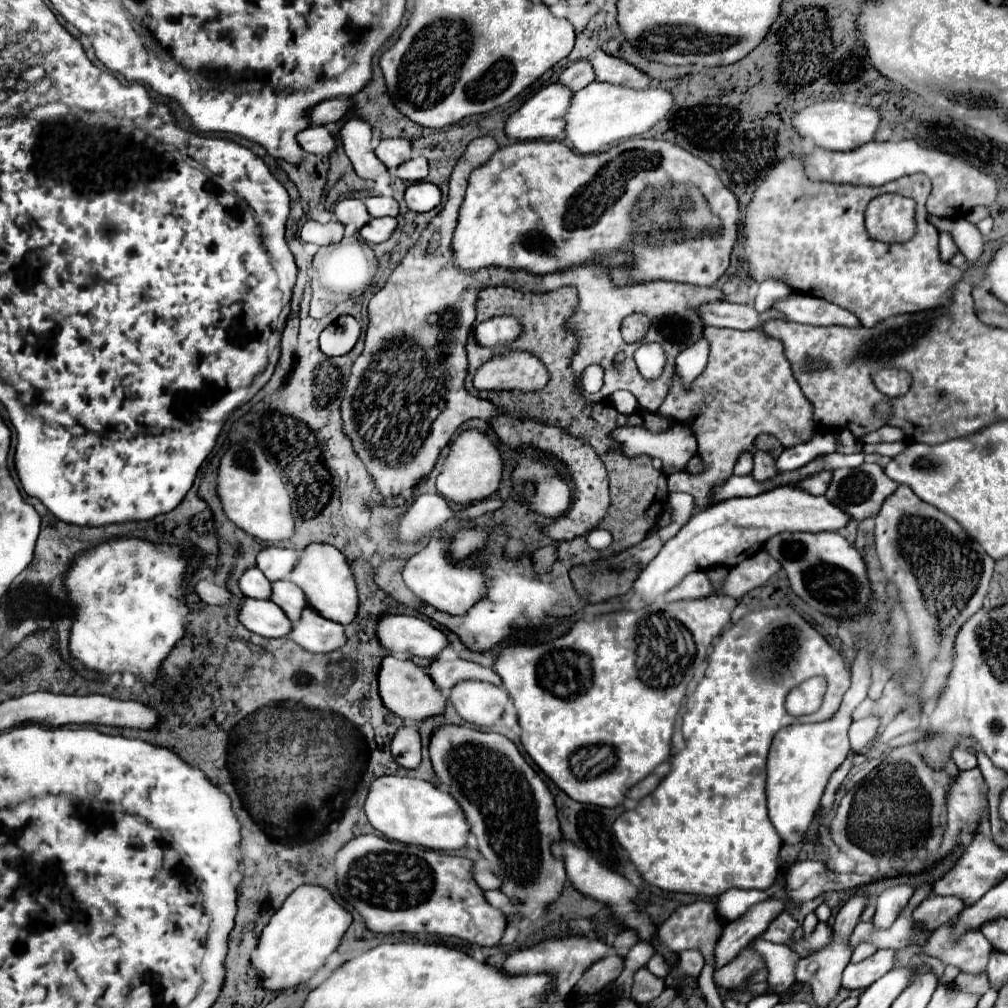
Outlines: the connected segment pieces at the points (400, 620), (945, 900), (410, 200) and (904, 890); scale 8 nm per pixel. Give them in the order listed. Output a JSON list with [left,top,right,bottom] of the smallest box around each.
[[376,615,448,657],[912,895,964,931],[404,183,440,213],[872,885,914,929]]

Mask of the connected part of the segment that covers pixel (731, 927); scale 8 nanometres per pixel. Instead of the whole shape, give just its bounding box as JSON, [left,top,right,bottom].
[714,899,784,969]

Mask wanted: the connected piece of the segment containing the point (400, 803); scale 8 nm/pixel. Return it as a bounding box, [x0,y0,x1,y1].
[364,775,470,851]

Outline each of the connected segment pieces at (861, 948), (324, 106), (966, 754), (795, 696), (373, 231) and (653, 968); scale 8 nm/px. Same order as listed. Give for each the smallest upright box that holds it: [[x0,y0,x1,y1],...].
[[852,941,878,963],[306,99,352,125],[952,747,978,771],[786,677,826,715],[360,217,396,243],[646,953,669,978]]

